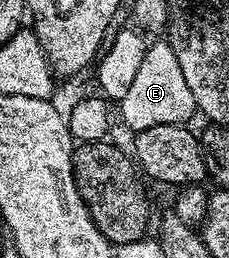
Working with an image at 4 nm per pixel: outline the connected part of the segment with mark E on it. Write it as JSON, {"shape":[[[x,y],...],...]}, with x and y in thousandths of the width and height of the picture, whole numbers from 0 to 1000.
{"shape":[[[738,159],[664,163],[642,182],[594,298],[541,384],[515,395],[515,419],[524,419],[537,484],[590,512],[707,477],[808,484],[847,442],[860,446],[869,422],[852,372],[808,322],[782,233],[769,229]]]}

